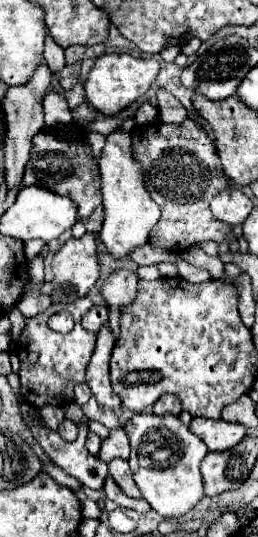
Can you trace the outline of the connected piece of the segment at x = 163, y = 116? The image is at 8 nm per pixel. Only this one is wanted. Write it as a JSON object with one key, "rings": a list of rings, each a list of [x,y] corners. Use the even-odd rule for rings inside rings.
{"rings":[[[159,88],[157,92],[159,122],[163,124],[181,124],[187,118],[187,110],[183,104],[169,94],[165,88]]]}

